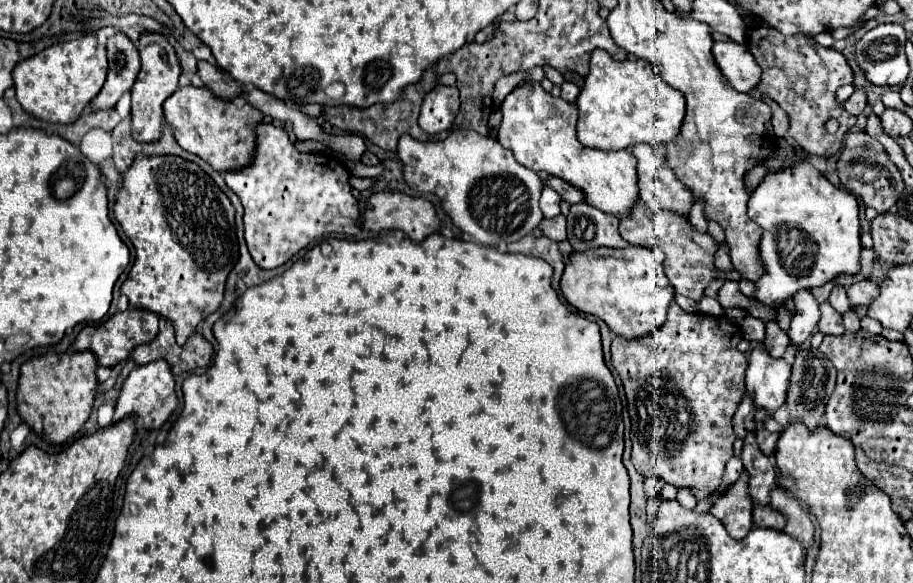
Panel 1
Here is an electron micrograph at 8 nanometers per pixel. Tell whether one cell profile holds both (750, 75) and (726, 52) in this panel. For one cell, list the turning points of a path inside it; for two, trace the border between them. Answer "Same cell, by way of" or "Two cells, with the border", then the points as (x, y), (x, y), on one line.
Same cell, by way of (738, 63)

